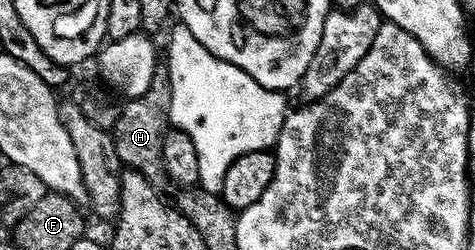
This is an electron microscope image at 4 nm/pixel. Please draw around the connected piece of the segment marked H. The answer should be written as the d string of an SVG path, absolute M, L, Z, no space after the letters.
M157 68L151 79L151 87L143 95L130 97L122 104L119 119L111 130L115 151L122 166L134 173L141 173L152 185L158 187L166 184L167 178L163 167L163 139L169 132L169 112L171 111L171 87L169 75L164 68Z

